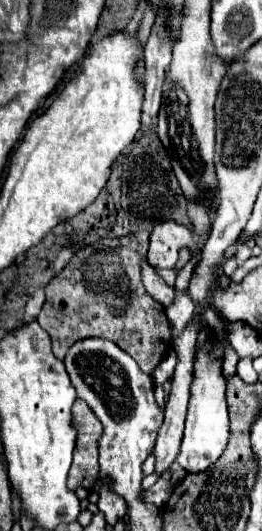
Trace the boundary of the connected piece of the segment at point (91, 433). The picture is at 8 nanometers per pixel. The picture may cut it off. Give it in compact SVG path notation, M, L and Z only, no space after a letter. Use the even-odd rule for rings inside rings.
M77 400L73 406L73 424L79 432L79 438L77 438L77 448L69 470L67 486L71 490L79 486L89 490L99 472L99 438L103 428L99 418L93 414L93 410L89 410L87 402L81 400Z

